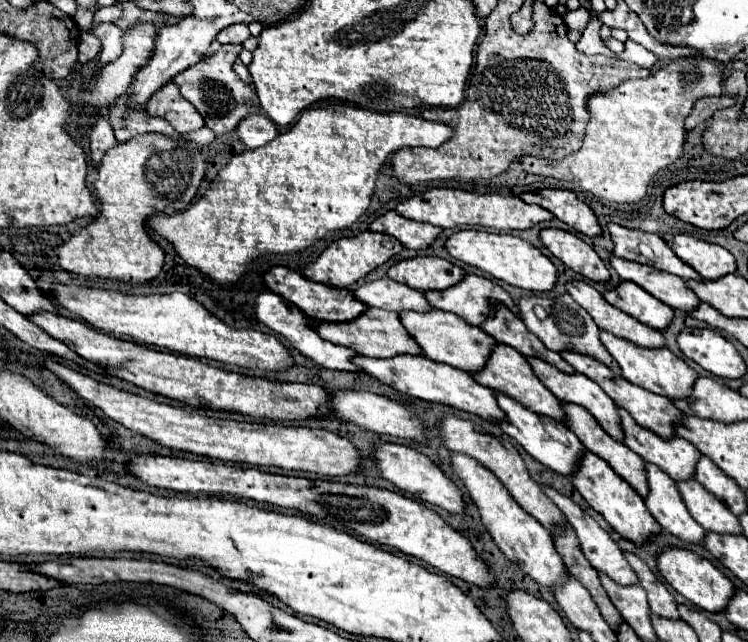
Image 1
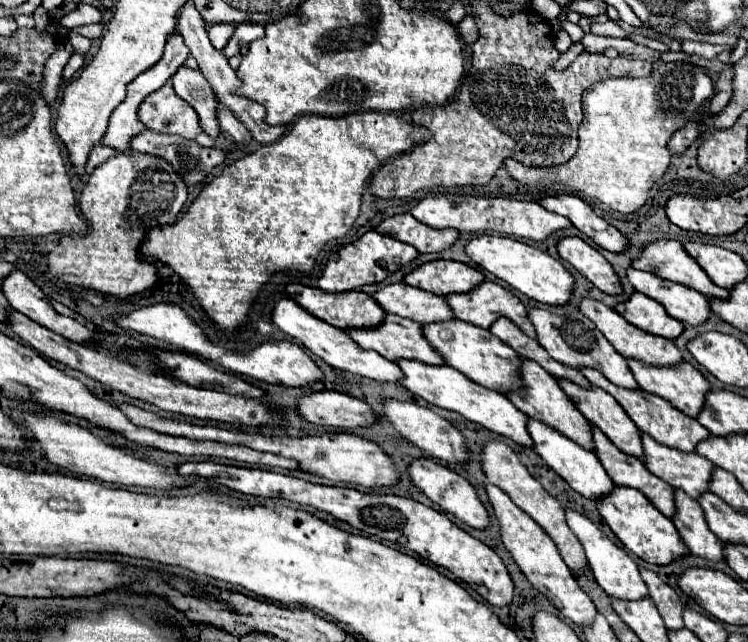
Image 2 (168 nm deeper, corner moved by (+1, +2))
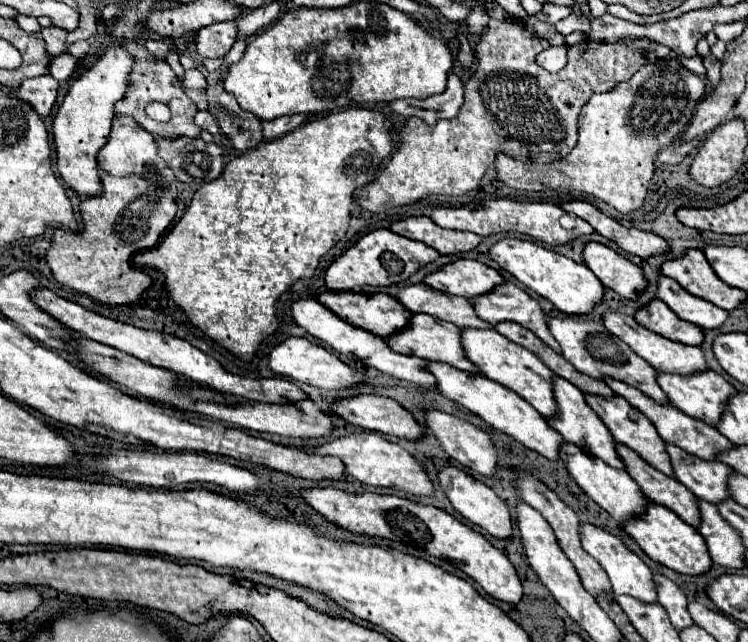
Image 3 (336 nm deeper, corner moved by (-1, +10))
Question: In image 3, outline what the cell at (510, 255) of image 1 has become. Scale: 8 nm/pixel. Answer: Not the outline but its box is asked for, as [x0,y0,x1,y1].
[490,239,604,315]

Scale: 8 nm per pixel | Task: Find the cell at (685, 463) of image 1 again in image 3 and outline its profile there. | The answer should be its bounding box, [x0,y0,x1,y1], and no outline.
[666,445,732,505]

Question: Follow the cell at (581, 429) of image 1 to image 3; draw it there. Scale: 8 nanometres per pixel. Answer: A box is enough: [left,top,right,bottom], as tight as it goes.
[616,445,700,527]

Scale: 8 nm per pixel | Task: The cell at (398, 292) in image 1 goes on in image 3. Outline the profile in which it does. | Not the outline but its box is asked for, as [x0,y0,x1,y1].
[398,285,492,329]

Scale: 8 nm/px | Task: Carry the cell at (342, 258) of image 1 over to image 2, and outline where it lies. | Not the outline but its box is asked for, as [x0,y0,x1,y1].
[318,231,418,293]

